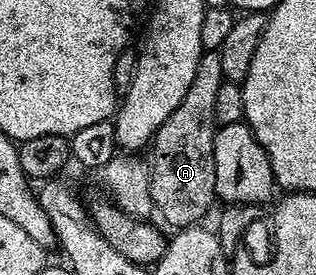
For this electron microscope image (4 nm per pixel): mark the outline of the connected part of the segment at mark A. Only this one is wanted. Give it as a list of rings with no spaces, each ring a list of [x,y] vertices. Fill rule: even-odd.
[[[205,51],[200,56],[198,71],[194,71],[194,79],[190,87],[186,90],[186,95],[178,107],[162,123],[155,137],[150,142],[152,157],[150,156],[150,168],[152,170],[152,203],[155,212],[160,213],[160,217],[166,224],[172,225],[173,230],[189,229],[192,225],[199,225],[205,219],[208,208],[212,201],[217,200],[216,180],[214,179],[214,139],[216,138],[217,124],[214,115],[214,103],[218,96],[218,87],[222,87],[224,76],[222,75],[222,65],[220,54],[216,51]]]

